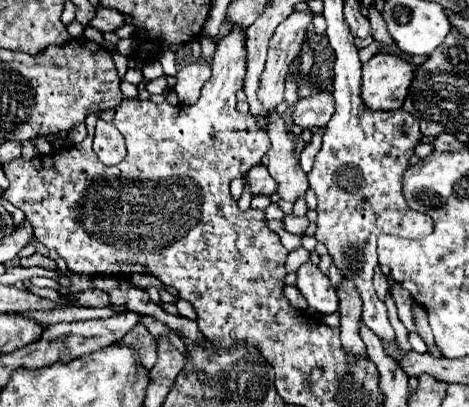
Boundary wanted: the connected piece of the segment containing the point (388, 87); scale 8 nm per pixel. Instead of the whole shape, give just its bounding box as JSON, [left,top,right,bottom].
[362,53,414,111]

